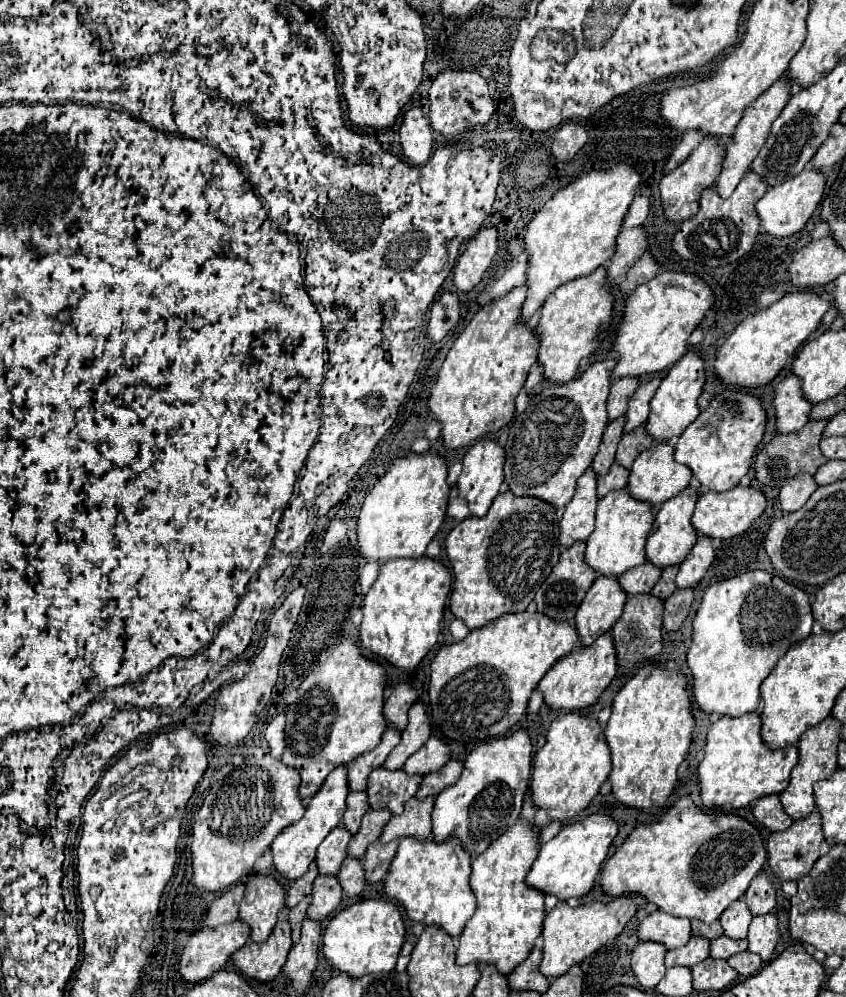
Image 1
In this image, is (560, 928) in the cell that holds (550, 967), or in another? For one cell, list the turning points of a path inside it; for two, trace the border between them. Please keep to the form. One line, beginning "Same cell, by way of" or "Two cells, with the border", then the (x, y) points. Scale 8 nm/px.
Same cell, by way of (560, 949)

